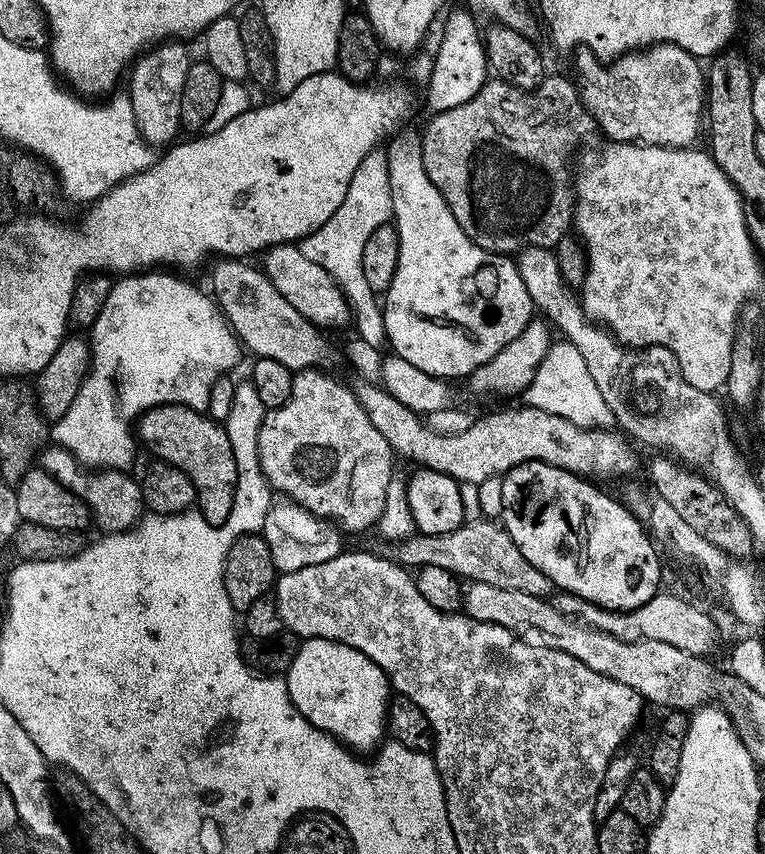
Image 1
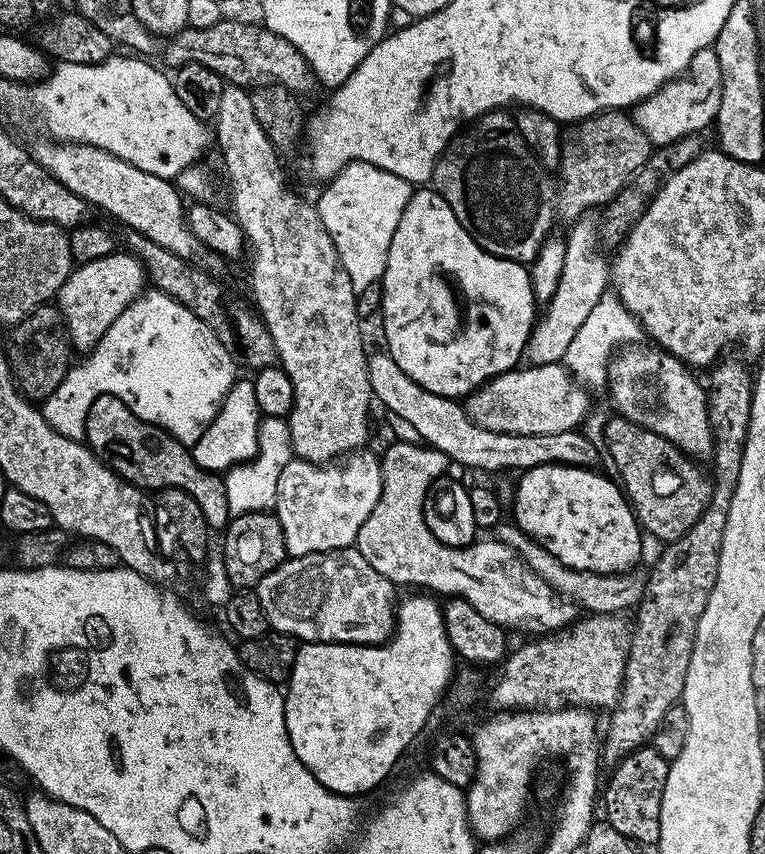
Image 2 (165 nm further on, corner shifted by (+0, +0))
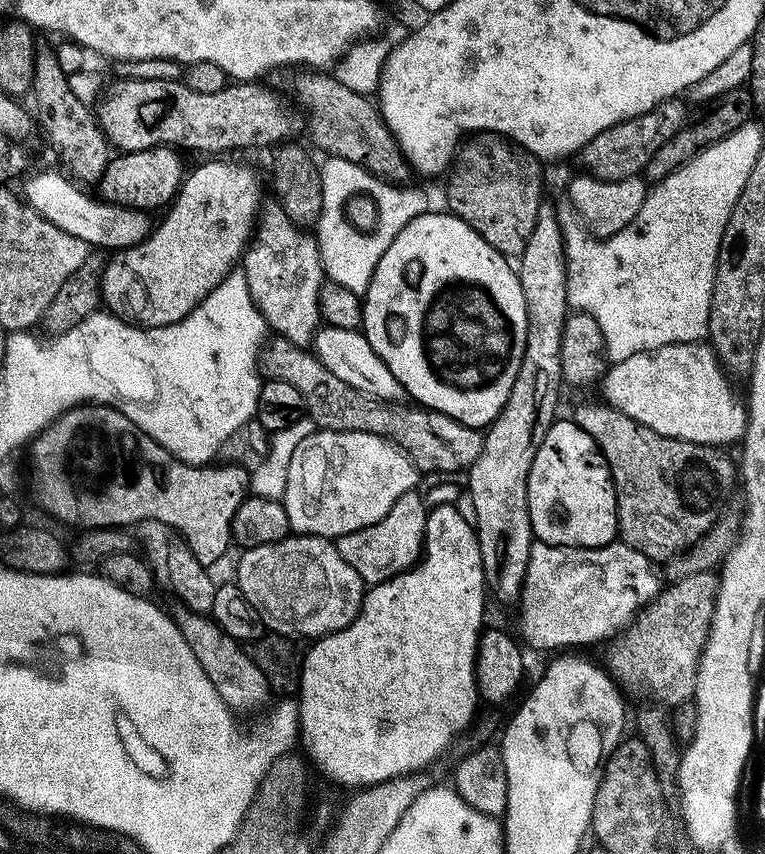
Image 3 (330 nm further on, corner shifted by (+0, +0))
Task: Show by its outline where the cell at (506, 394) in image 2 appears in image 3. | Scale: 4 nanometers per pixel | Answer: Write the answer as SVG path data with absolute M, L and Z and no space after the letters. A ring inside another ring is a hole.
M707 343L671 344L649 352L630 354L630 358L615 361L602 377L602 400L626 414L626 418L634 418L634 422L642 422L642 426L650 426L650 430L663 436L695 444L728 446L724 444L743 441L744 430L748 427L745 401L736 397L731 382L729 373Z

